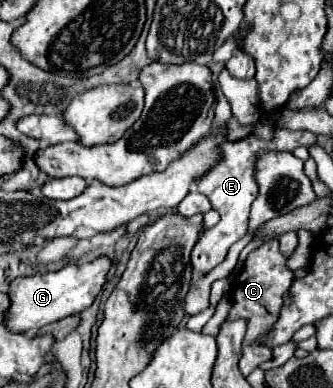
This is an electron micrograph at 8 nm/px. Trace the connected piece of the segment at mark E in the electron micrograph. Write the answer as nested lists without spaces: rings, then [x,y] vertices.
[[[275,126],[273,138],[267,140],[267,142],[263,138],[255,136],[255,134],[249,134],[243,140],[237,140],[237,142],[225,140],[221,144],[221,150],[223,150],[223,156],[225,156],[223,162],[217,164],[217,168],[211,168],[205,174],[205,178],[197,180],[197,184],[195,184],[195,190],[201,192],[203,196],[207,196],[211,200],[211,204],[213,204],[213,210],[217,210],[219,216],[221,216],[219,222],[213,228],[209,228],[199,238],[199,242],[193,248],[191,264],[193,264],[195,272],[207,274],[217,264],[221,264],[225,260],[231,244],[235,244],[245,234],[247,220],[249,220],[249,208],[251,208],[251,204],[253,204],[253,200],[257,198],[257,192],[259,192],[257,180],[255,180],[259,152],[293,152],[299,146],[309,148],[315,142],[317,142],[317,136],[313,132],[307,132],[307,130],[289,130],[289,128]]]

